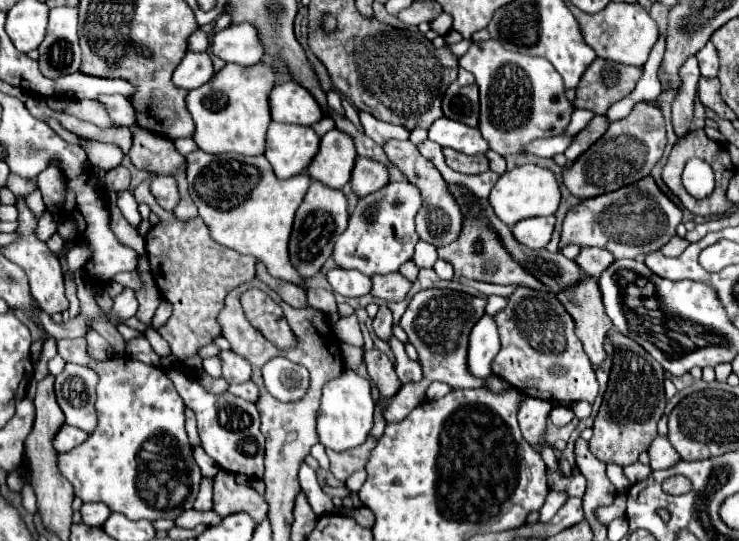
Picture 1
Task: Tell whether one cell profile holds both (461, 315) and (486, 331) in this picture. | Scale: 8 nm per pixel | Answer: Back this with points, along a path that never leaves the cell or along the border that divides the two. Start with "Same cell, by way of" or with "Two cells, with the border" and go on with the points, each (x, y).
Two cells, with the border (485, 314), (476, 323), (476, 325), (474, 325), (474, 328), (470, 331), (466, 357), (467, 370), (475, 378), (485, 379)

